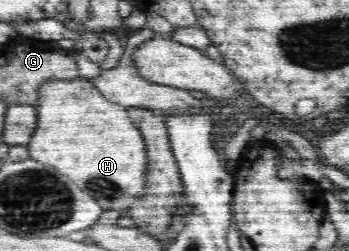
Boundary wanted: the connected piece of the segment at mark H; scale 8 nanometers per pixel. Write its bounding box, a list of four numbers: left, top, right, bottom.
[29,78,145,213]

